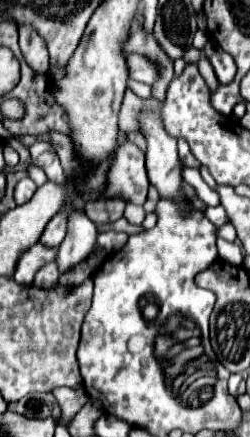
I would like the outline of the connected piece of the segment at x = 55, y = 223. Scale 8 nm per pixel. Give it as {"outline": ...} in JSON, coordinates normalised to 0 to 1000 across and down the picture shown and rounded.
{"outline":[[[252,483],[252,487],[228,487],[204,501],[204,510],[180,519],[164,538],[164,556],[228,565],[260,547],[260,533],[268,533],[268,506],[260,506],[260,483]]]}

